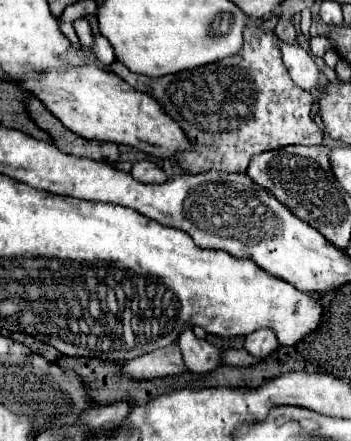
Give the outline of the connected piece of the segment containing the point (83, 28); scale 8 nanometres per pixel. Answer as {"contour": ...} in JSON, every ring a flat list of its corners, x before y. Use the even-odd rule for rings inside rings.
{"contour":[[87,18,75,20,75,22,73,22,73,28,75,28,77,36,79,36,79,42,81,42,83,50,89,52,91,46,93,46,93,34,91,34,91,24,87,22]]}

